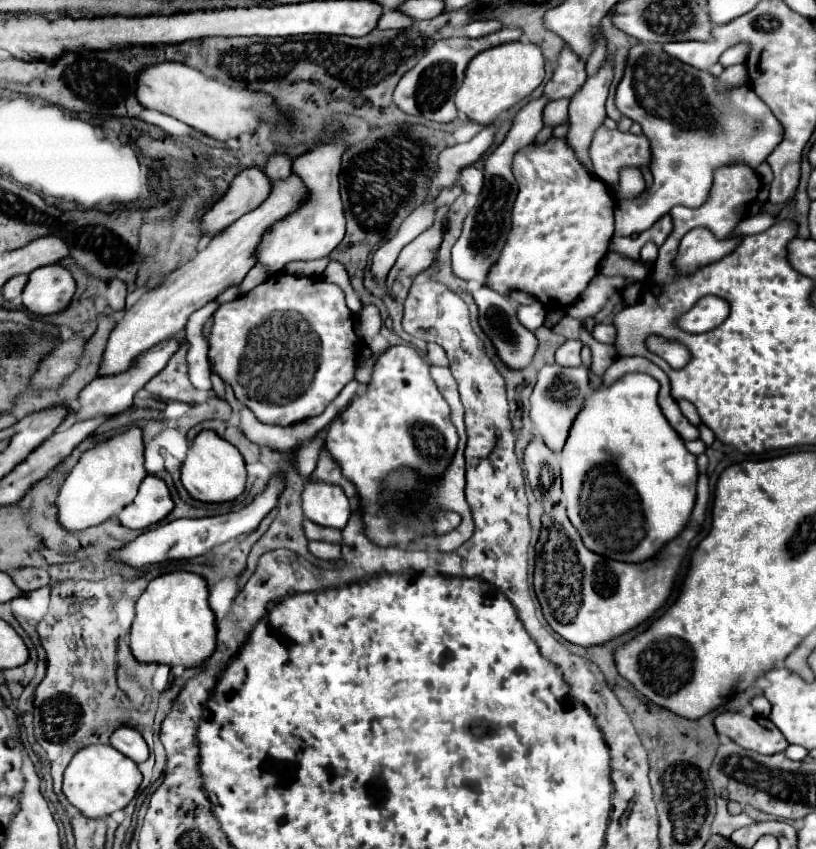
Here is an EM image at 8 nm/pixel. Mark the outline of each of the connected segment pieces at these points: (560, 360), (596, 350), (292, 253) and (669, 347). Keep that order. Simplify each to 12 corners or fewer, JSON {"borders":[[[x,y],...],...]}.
{"borders":[[[578,339],[566,341],[556,351],[562,367],[582,367]],[[590,333],[582,339],[592,349],[592,371],[602,378],[618,357],[616,345],[598,343]],[[344,143],[294,159],[308,187],[270,225],[254,257],[268,273],[328,257],[344,239]],[[652,339],[648,349],[672,367],[684,367],[688,351],[678,343]]]}

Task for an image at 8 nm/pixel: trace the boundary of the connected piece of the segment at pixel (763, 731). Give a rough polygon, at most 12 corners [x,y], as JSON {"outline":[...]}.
{"outline":[[722,713],[716,731],[762,755],[788,747],[786,737],[758,717]]}

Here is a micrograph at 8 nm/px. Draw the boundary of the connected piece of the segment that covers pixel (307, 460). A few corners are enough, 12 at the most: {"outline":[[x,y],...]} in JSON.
{"outline":[[324,433],[296,453],[302,477],[316,469]]}

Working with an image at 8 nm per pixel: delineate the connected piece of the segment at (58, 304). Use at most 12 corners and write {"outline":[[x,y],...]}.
{"outline":[[50,265],[30,273],[22,301],[34,315],[68,309],[76,281]]}

